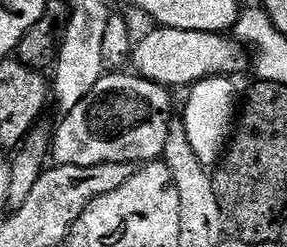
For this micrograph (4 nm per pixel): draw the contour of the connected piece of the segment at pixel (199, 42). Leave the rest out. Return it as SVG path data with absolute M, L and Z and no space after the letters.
M155 26L153 30L143 39L141 36L134 45L132 67L143 79L159 83L167 89L175 89L174 87L189 89L201 79L238 77L245 67L247 70L247 52L225 34L217 31L189 31L159 26Z

